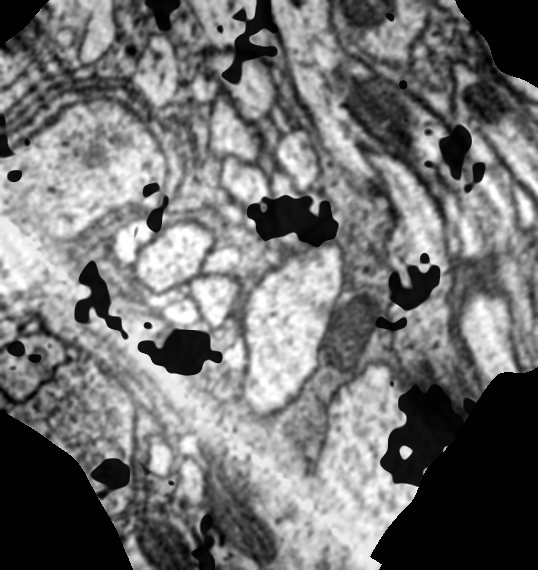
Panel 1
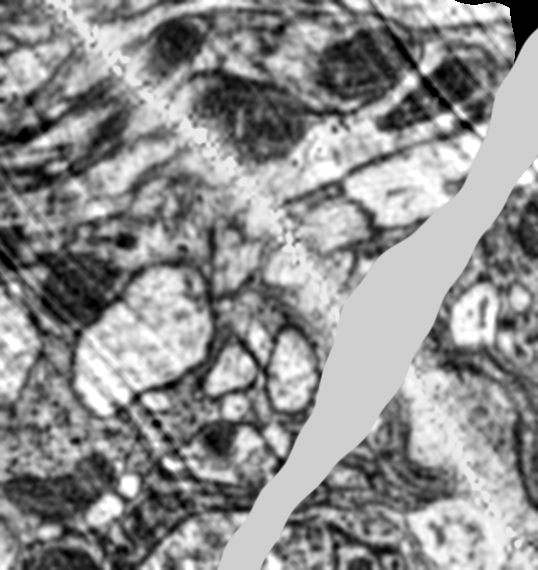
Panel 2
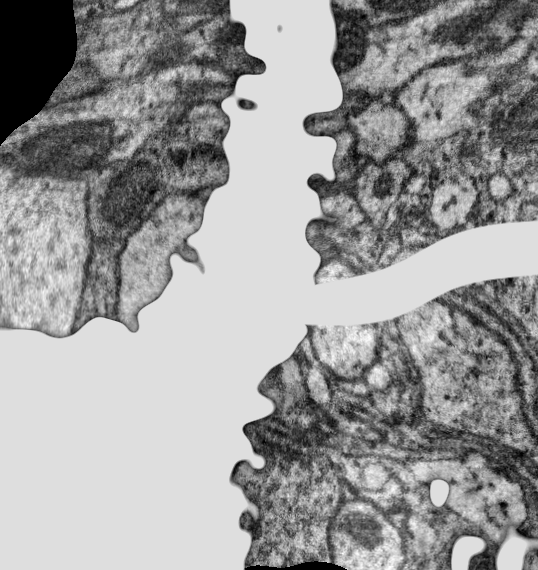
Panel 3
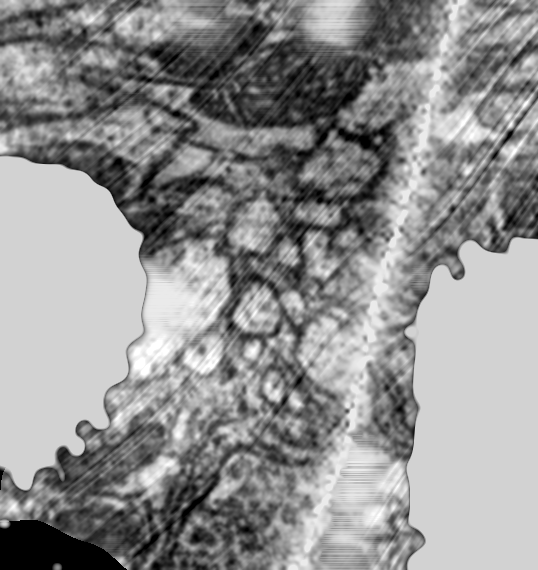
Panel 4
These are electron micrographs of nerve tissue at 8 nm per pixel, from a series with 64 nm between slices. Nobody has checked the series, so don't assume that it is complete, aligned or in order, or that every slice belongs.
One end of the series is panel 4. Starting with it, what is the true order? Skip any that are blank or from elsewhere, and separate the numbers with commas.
4, 3, 2, 1

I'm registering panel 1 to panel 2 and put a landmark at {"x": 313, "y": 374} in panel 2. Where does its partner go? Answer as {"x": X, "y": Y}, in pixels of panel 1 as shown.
{"x": 146, "y": 246}

